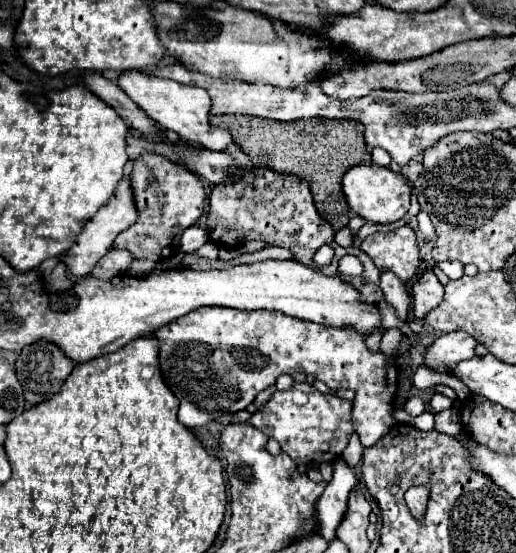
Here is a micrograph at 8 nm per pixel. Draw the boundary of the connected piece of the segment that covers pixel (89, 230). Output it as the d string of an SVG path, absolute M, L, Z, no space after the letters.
M124 178L122 182L118 182L112 198L108 200L108 204L94 214L94 218L84 224L84 230L80 232L80 238L76 238L76 242L68 248L68 252L62 256L62 262L66 264L68 272L76 278L80 276L88 276L90 270L96 266L96 262L110 250L114 238L124 232L126 228L130 228L136 222L136 204L134 204L134 196L132 196L132 188L130 188L130 180Z

